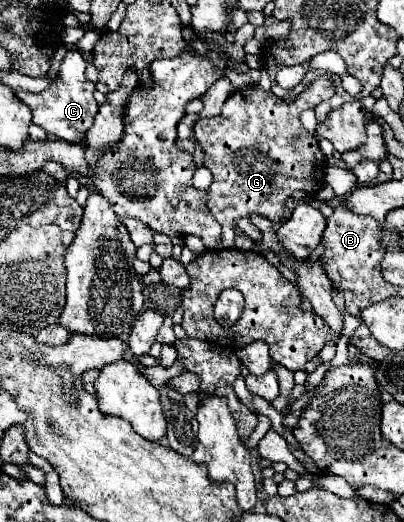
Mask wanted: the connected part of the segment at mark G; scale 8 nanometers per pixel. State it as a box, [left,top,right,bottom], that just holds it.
[194,78,332,248]

